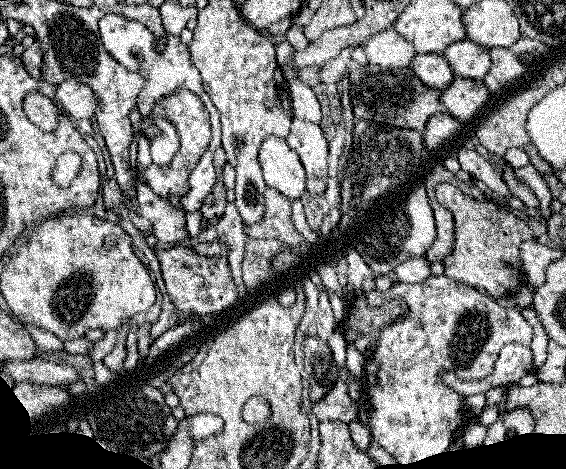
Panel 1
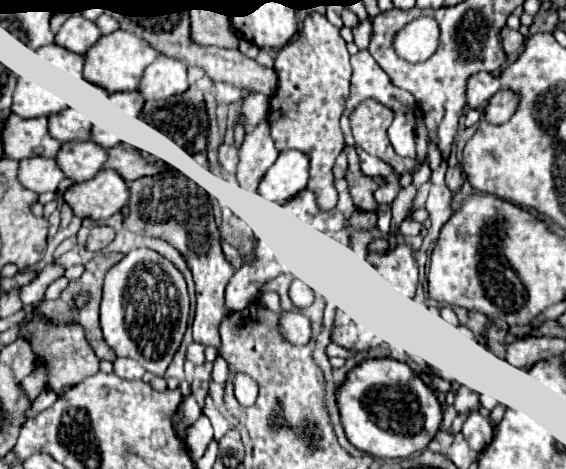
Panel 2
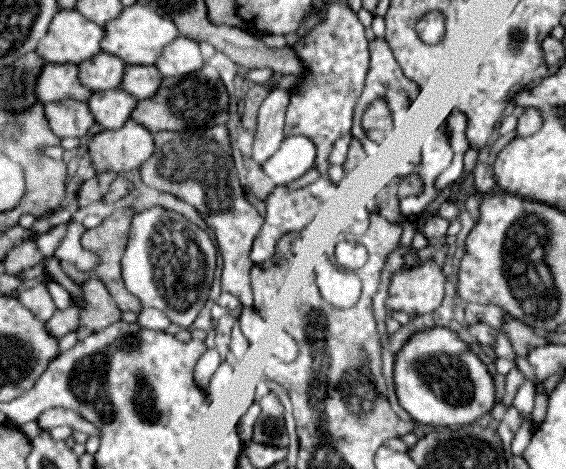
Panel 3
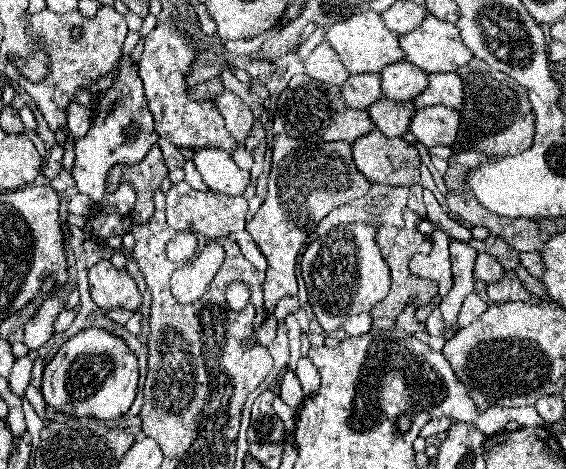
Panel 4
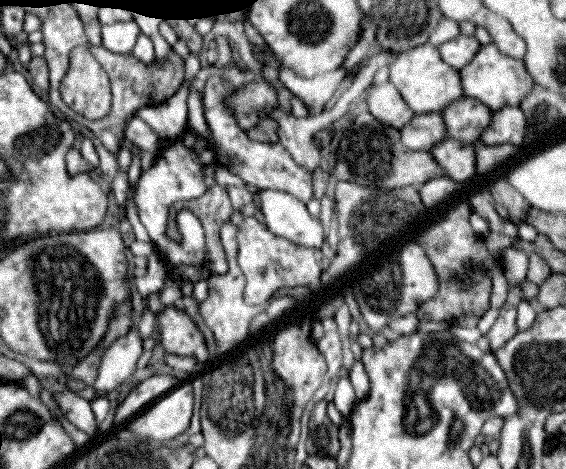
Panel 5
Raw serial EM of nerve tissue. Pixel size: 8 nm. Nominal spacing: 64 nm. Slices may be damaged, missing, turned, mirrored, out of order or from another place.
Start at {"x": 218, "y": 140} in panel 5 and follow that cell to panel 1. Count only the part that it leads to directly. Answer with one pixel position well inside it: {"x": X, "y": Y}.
{"x": 237, "y": 66}

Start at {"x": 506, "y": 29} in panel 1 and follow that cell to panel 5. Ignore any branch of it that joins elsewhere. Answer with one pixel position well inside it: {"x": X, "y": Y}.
{"x": 496, "y": 80}

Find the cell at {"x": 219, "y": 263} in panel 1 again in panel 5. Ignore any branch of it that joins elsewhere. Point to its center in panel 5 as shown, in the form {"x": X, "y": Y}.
{"x": 180, "y": 339}

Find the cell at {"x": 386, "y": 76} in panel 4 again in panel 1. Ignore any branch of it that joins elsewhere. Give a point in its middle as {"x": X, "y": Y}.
{"x": 467, "y": 60}

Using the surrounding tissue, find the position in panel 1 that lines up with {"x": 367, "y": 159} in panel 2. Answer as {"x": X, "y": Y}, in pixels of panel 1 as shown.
{"x": 201, "y": 167}

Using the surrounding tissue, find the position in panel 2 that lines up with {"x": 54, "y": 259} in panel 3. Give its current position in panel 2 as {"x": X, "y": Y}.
{"x": 36, "y": 312}

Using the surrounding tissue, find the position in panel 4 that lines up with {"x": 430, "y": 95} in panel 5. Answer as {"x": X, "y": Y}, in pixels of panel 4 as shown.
{"x": 365, "y": 57}

